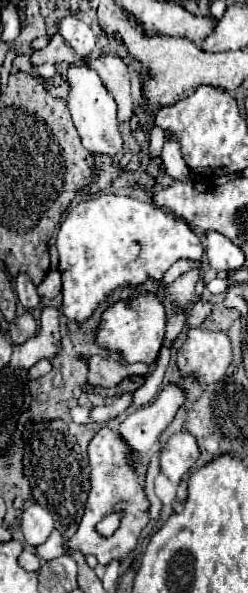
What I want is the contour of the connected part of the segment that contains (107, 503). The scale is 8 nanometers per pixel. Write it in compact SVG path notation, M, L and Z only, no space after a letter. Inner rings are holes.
M102 427L88 445L88 459L90 459L90 481L92 481L92 489L90 489L88 497L92 497L92 503L86 505L86 513L80 521L78 533L74 537L70 537L68 543L64 543L64 537L58 531L54 531L44 545L36 547L36 555L44 561L66 555L66 551L70 549L70 551L80 551L82 555L96 555L98 563L108 565L112 559L124 559L136 547L138 535L148 523L148 515L146 515L148 501L140 487L136 471L126 469L126 445L122 445L122 441L118 441L118 433L114 433L110 427ZM120 509L124 509L126 515L122 517L122 525L120 525L118 533L114 533L110 539L98 537L96 529L94 529L96 523L106 513L120 511Z

